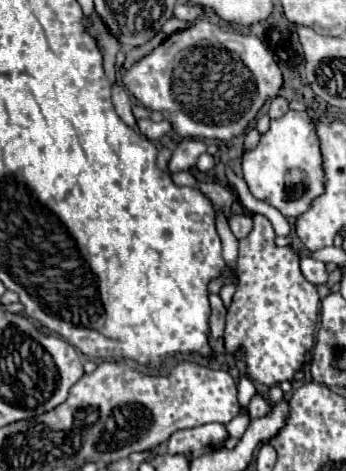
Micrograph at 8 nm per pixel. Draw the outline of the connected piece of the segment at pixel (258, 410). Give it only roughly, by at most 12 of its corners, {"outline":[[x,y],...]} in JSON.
{"outline":[[256,394],[249,404],[250,419],[272,412],[272,404]]}

